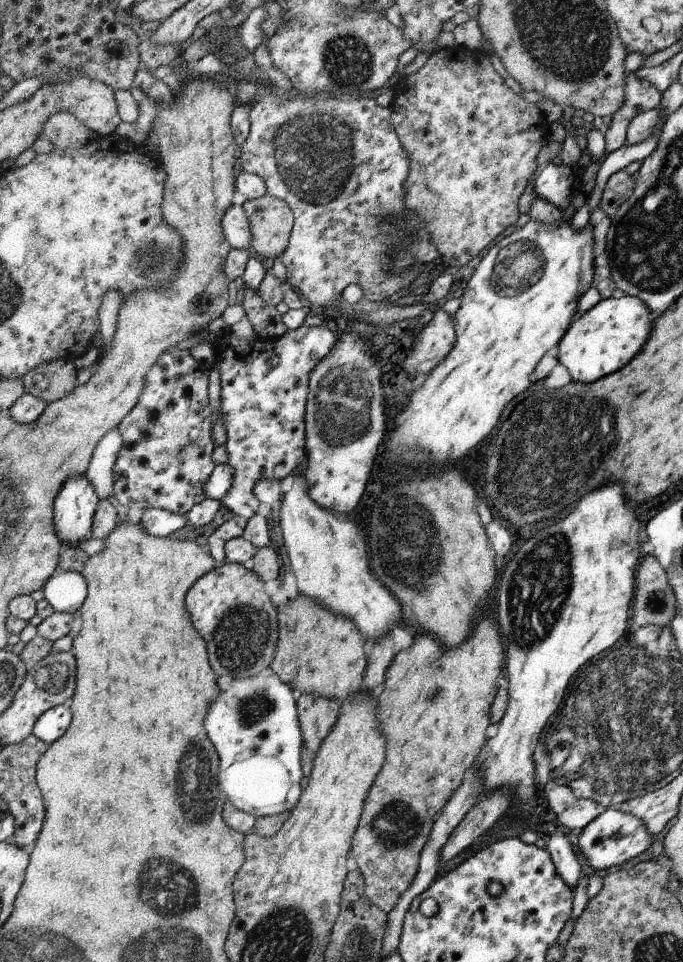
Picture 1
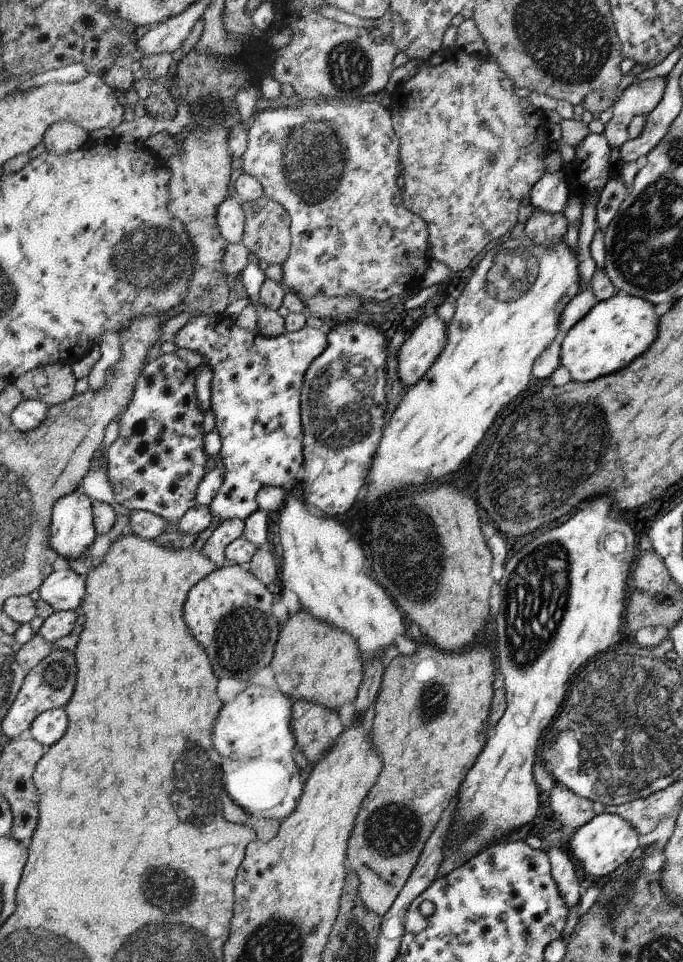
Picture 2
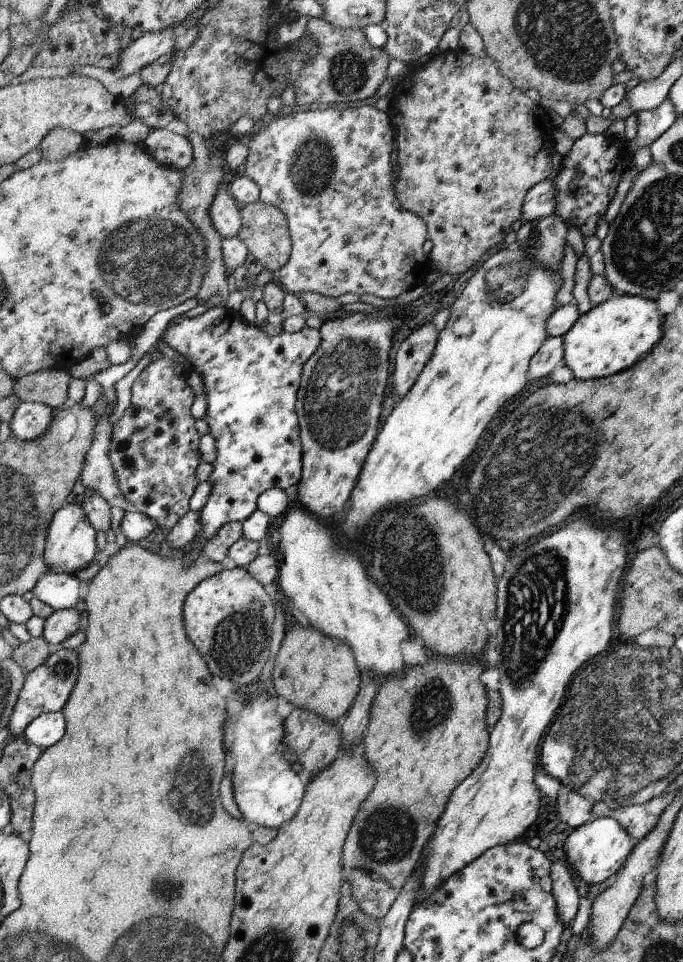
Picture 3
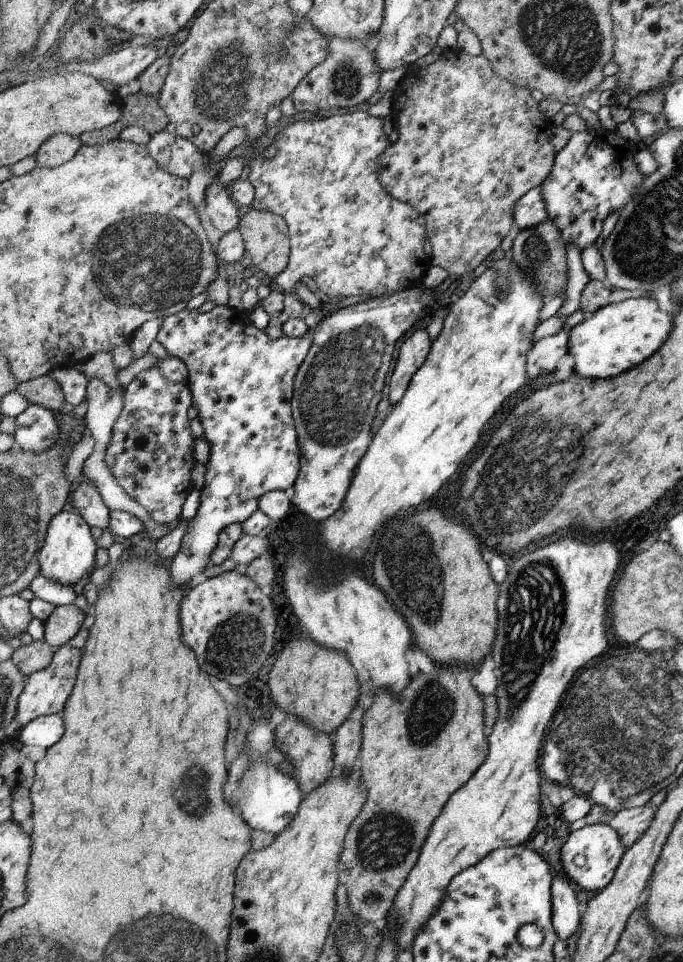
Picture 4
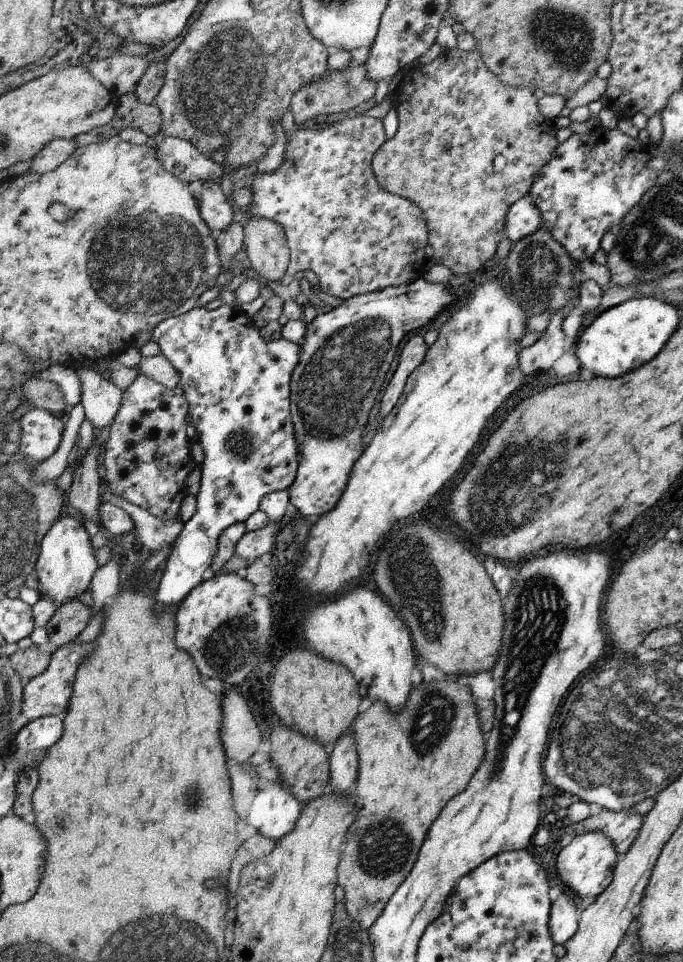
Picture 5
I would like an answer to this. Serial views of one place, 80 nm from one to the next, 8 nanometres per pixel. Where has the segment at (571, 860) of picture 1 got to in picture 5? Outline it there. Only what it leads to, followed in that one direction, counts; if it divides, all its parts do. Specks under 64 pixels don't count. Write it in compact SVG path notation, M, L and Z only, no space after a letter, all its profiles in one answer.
M558 888L556 902L550 910L550 936L554 944L562 946L577 931L579 916L574 902Z

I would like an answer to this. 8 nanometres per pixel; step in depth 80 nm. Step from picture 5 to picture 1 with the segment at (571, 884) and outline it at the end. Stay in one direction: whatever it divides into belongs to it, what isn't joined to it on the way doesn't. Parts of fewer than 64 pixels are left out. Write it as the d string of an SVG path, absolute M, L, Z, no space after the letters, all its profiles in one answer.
M622 803L614 804L614 806L603 809L590 824L582 829L577 838L578 848L588 860L588 864L602 875L632 860L634 856L642 854L652 841L652 834L647 830L646 823L636 815L618 811L621 805Z

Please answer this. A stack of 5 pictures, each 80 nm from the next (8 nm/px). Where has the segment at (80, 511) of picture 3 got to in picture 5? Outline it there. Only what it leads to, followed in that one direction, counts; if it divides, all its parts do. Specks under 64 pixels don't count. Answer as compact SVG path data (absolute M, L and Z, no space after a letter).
M69 517L56 522L44 539L37 565L36 574L43 591L43 594L40 592L41 598L50 599L60 606L82 598L90 590L90 586L93 586L94 577L102 567L97 552L82 521Z

